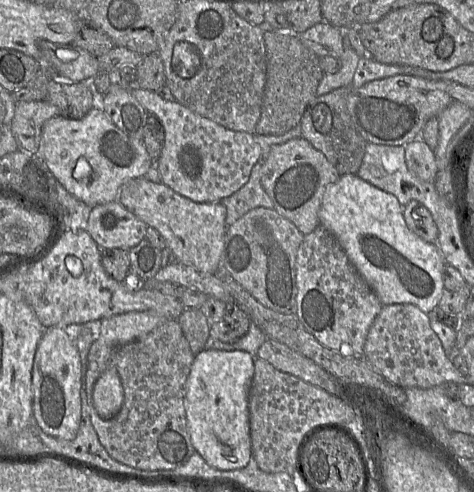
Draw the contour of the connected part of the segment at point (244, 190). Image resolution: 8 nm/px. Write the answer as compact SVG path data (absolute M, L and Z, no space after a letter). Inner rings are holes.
M260 157L252 168L248 182L237 192L220 201L226 208L227 228L254 208L274 209L271 198L261 184L263 164L264 160Z

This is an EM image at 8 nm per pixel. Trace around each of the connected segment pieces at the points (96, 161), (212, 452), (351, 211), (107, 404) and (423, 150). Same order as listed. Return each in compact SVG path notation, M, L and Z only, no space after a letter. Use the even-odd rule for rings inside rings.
M102 96L98 105L82 119L69 119L61 115L47 120L41 133L39 155L56 180L75 198L90 207L117 200L121 186L128 180L144 177L154 161L150 157L143 139L130 138L107 116L102 108Z
M203 350L194 357L184 406L191 443L208 465L219 470L244 468L252 455L249 390L254 357L246 351Z
M345 174L330 184L323 196L320 225L338 240L358 273L369 284L383 305L410 303L426 314L433 311L444 291L444 255L437 243L427 242L415 234L406 224L403 207L393 194L383 191L357 174Z
M109 365L95 383L93 403L99 416L104 420L113 418L121 409L124 389L114 365Z
M420 137L405 145L405 160L408 169L418 178L434 182L438 173L434 150Z

